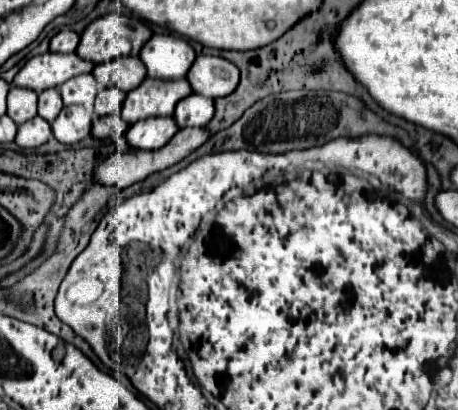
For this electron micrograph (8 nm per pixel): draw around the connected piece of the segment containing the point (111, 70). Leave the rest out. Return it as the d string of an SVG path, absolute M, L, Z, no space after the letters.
M127 55L127 57L117 57L109 63L97 65L93 69L93 75L101 83L101 87L115 85L127 93L147 77L147 69L139 57Z

